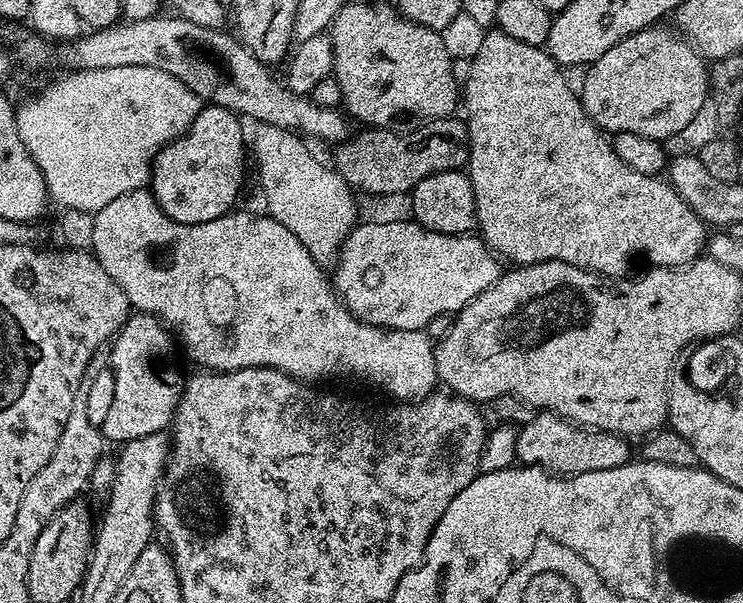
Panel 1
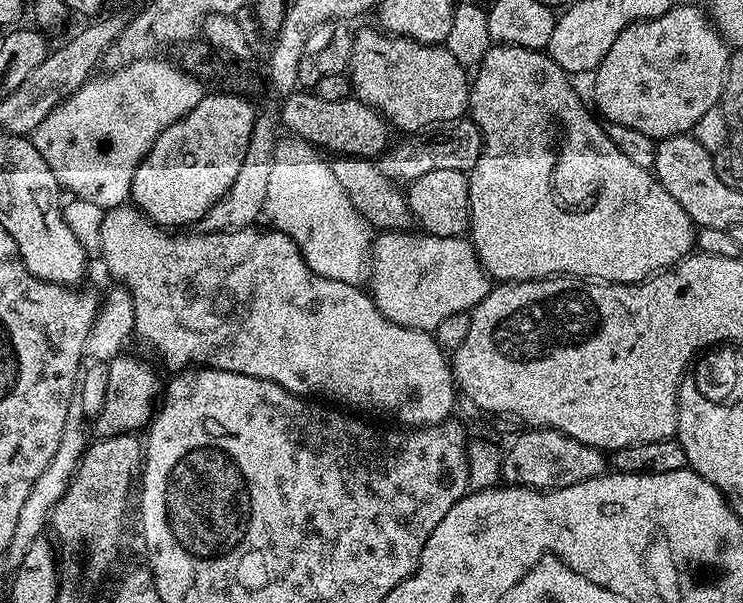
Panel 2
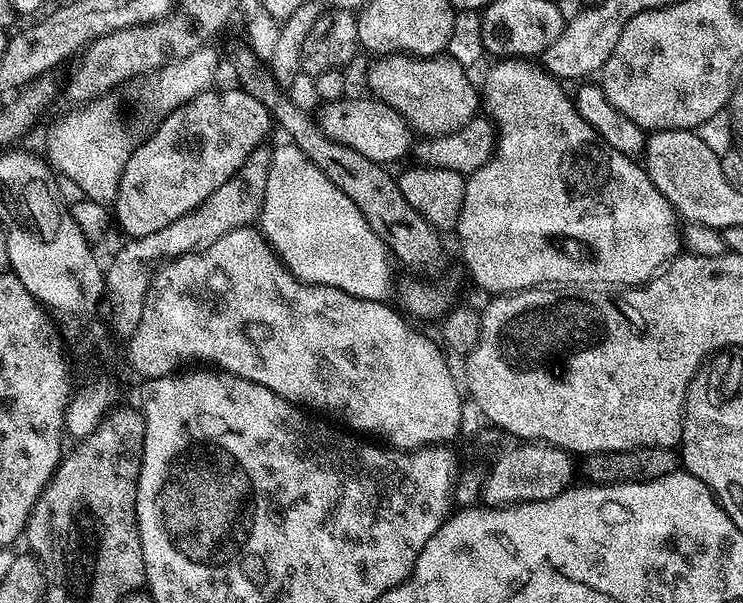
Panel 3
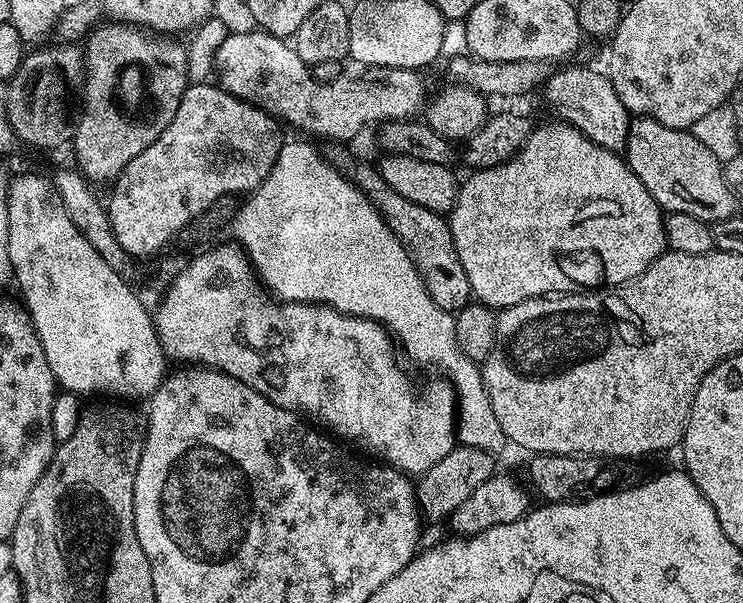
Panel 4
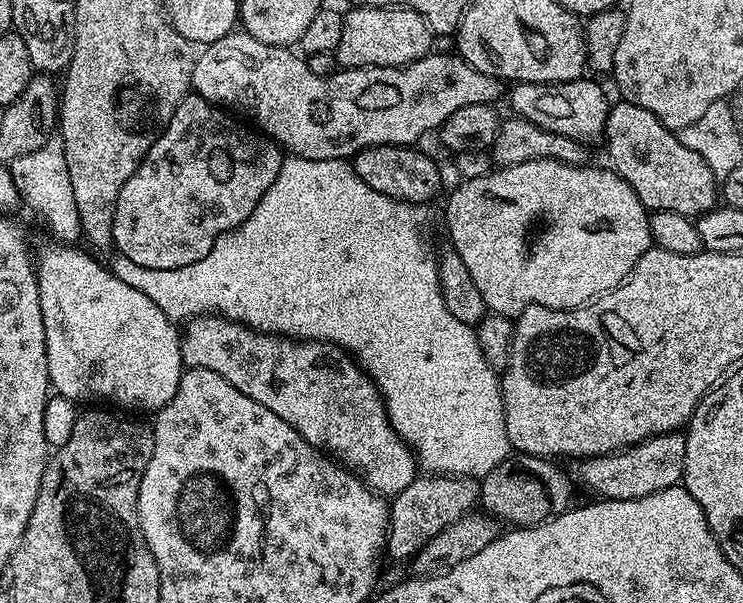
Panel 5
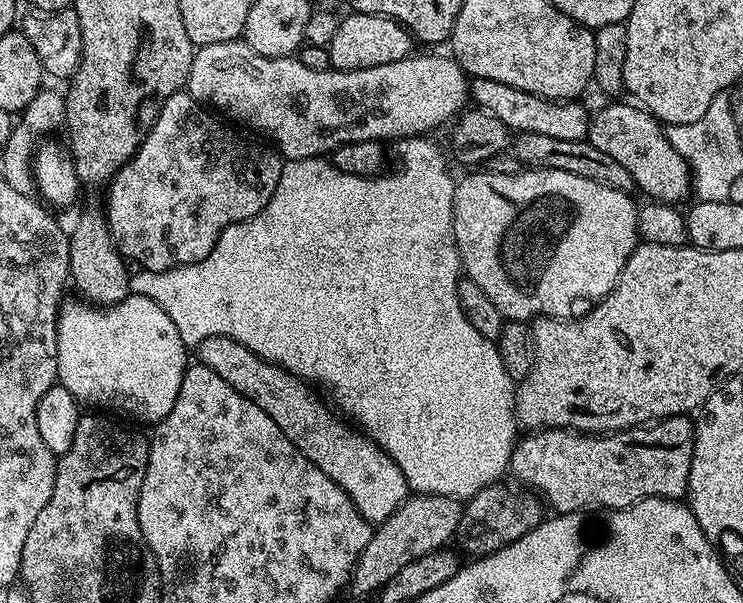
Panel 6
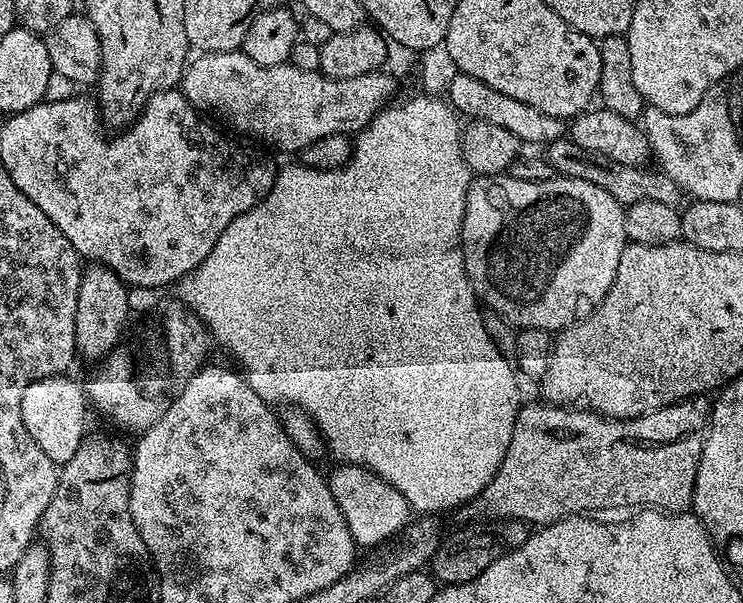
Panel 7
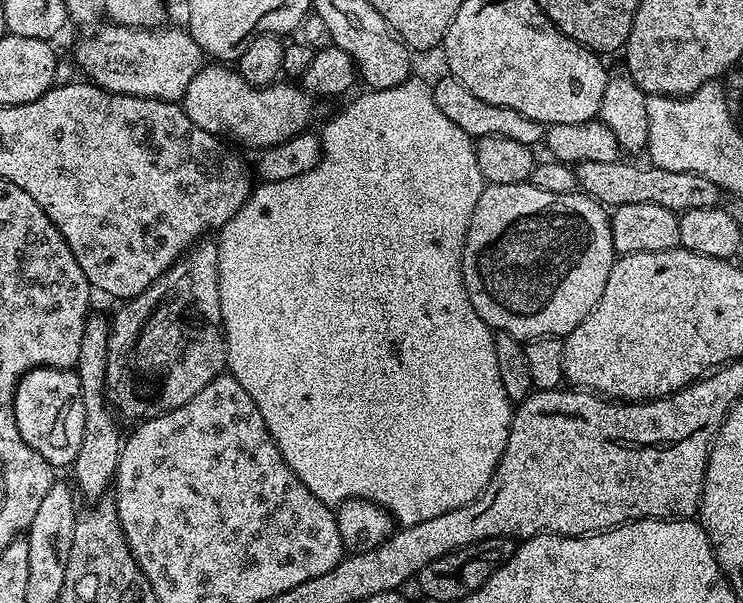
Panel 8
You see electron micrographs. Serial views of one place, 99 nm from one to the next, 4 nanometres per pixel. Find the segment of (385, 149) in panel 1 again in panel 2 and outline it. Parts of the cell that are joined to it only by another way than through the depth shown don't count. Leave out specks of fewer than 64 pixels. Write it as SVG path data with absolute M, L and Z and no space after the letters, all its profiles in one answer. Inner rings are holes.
M468 118L454 120L439 130L424 130L400 139L404 140L398 141L397 144L395 141L378 160L382 174L400 186L422 178L422 174L430 174L430 170L458 170L467 174L478 162L484 145L478 126Z

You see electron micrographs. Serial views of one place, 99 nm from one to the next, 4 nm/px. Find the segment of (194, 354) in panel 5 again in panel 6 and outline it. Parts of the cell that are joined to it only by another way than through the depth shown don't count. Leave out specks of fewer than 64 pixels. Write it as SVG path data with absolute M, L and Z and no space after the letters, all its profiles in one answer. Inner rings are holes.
M225 336L206 338L198 346L198 352L200 352L199 363L214 370L214 374L218 374L218 378L222 378L222 382L230 382L230 386L234 386L234 390L238 390L238 394L250 398L250 402L254 402L254 406L266 410L266 414L270 414L270 418L274 418L274 422L278 422L278 430L282 430L282 434L286 434L286 438L290 438L290 442L294 442L294 446L298 446L298 450L302 450L302 454L306 454L306 458L310 458L310 462L314 462L314 466L318 466L318 470L322 470L322 474L326 474L326 478L330 478L334 482L338 482L338 486L342 486L344 493L354 502L358 514L362 514L362 518L366 518L369 524L380 525L408 499L410 496L408 483L402 470L394 462L394 458L390 458L390 454L383 452L369 436L364 435L359 427L353 426L347 419L341 418L327 403L324 405L311 392L313 389L299 376L287 372L277 364L266 362L234 338Z

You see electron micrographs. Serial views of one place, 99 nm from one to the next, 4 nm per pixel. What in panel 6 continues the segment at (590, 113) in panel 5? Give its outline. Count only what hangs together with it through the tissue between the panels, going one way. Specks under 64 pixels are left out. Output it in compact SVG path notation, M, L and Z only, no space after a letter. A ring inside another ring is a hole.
M475 78L471 81L470 100L479 111L494 114L498 122L502 122L516 134L521 132L547 134L549 138L567 140L582 140L588 134L590 112L587 112L576 100L547 100L526 90L506 86L502 82L493 82L491 78Z

